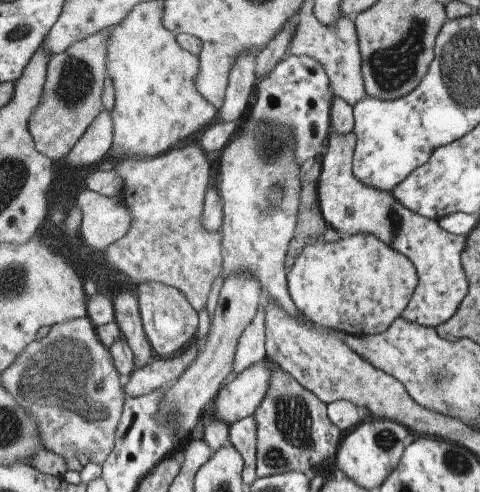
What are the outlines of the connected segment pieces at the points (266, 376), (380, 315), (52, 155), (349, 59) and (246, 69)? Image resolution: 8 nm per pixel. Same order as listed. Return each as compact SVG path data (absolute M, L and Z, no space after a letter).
M265 358L232 376L215 398L216 419L231 425L254 414L266 396L272 373L273 364Z
M370 233L306 245L287 275L290 296L304 317L325 329L338 329L354 336L388 330L408 306L417 286L413 262Z
M109 30L94 33L84 40L75 42L64 52L53 54L47 64L47 77L43 86L43 95L40 104L33 110L28 128L37 150L51 161L60 162L66 157L72 147L82 138L92 121L104 110L101 96L103 82L107 79L107 36Z
M304 2L304 6L298 12L288 55L309 56L320 62L329 76L330 86L335 96L340 97L353 108L357 102L364 100L367 96L361 71L362 59L355 22L341 16L334 27L327 27L314 16L309 16L310 8L311 6Z
M254 54L239 55L229 74L223 105L219 108L220 122L239 121L246 112L255 82Z

